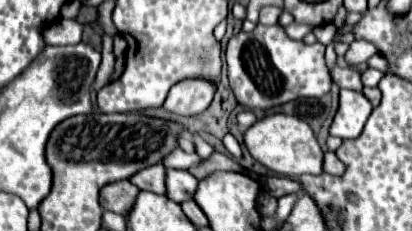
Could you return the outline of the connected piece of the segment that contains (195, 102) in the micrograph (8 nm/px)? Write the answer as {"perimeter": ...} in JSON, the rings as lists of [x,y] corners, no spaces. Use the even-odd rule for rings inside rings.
{"perimeter":[[[182,80],[168,92],[164,108],[180,116],[196,116],[210,106],[214,92],[208,80]]]}

